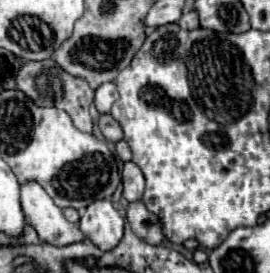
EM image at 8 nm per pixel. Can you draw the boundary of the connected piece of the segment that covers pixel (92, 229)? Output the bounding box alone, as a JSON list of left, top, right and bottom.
[78,200,124,250]

